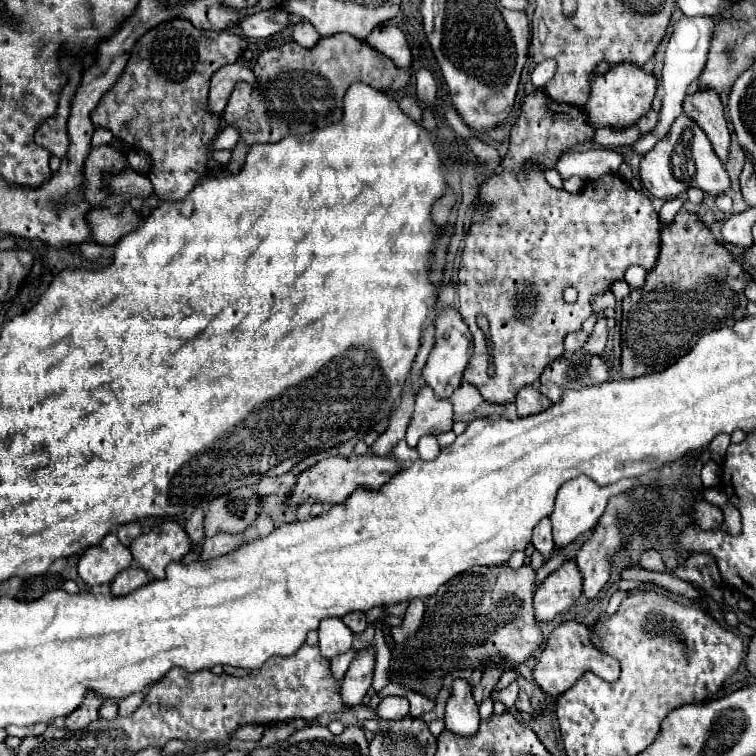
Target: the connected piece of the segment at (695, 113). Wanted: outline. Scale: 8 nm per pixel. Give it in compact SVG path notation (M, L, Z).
M696 91L686 95L684 113L692 117L708 135L716 155L726 163L730 159L730 131L724 119L724 107L718 93L714 91Z

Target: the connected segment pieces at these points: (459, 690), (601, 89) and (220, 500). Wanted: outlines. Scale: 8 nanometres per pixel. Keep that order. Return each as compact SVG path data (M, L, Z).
M456 679L452 687L452 695L446 703L446 715L444 715L446 729L460 735L460 737L472 737L480 727L480 715L478 705L472 697L472 687Z
M624 61L620 65L614 65L606 75L598 75L592 81L592 91L588 97L588 103L584 105L584 111L594 127L628 127L638 121L640 115L650 111L652 99L656 95L658 81L654 73L646 73L640 65Z
M236 489L216 497L204 519L206 537L216 533L242 535L258 515L258 495L252 489Z

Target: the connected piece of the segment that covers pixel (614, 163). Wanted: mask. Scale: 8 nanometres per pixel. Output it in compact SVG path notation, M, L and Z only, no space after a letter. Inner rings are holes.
M588 149L584 153L566 151L558 159L556 169L560 171L562 179L578 175L584 181L590 181L606 173L616 173L622 161L624 161L624 155L614 149Z

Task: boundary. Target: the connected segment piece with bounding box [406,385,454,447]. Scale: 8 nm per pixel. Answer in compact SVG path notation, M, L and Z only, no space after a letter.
M422 385L416 395L416 409L406 431L406 443L416 447L422 435L438 435L452 429L452 401L440 399L428 385Z

